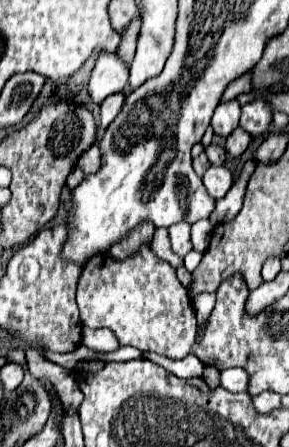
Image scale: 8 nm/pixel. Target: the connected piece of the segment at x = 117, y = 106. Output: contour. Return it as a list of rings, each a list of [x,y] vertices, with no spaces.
[[[115,93],[101,103],[101,127],[103,129],[109,127],[109,123],[117,117],[123,103],[125,103],[125,93]]]

